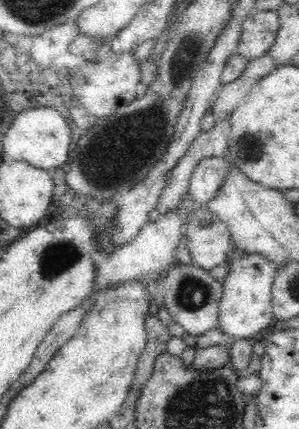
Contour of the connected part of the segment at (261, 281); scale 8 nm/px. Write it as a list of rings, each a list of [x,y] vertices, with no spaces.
[[[258,253],[244,254],[239,261],[233,261],[227,277],[222,281],[223,295],[219,301],[219,327],[235,339],[254,337],[273,325],[272,285],[277,265]]]

